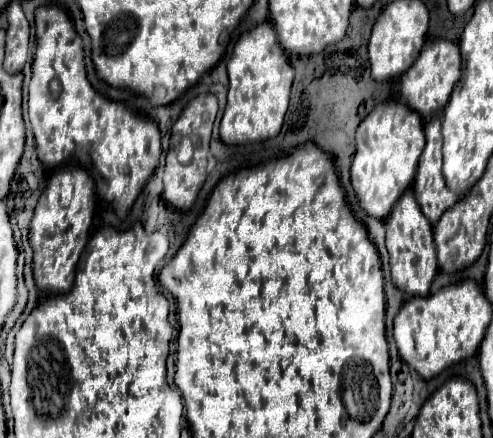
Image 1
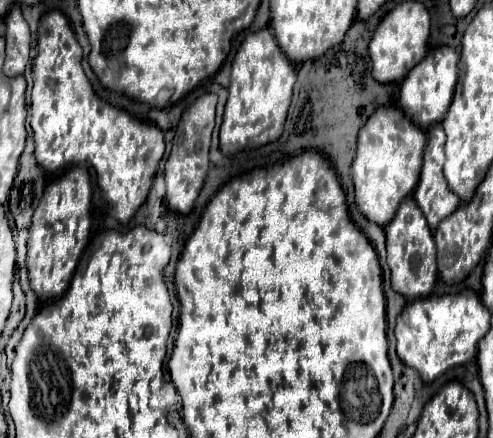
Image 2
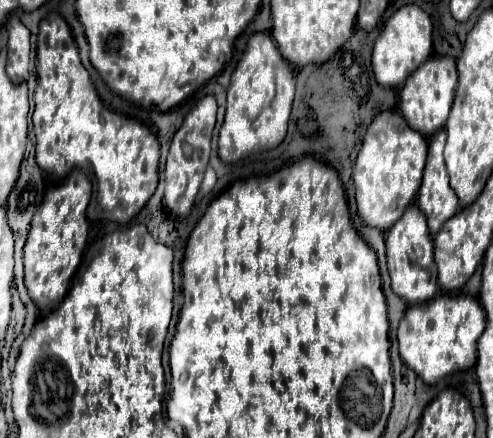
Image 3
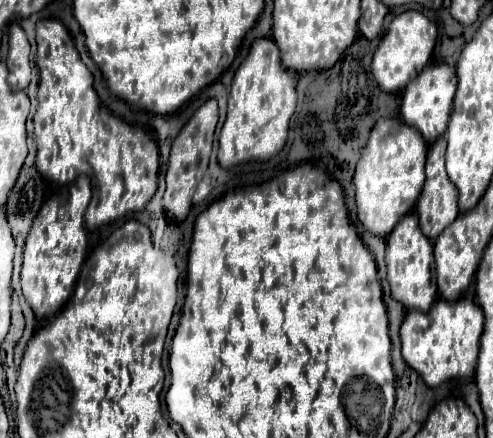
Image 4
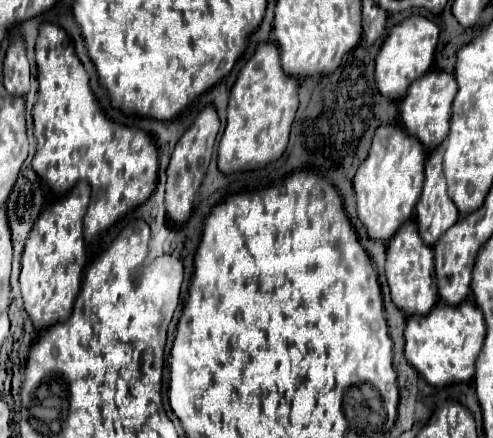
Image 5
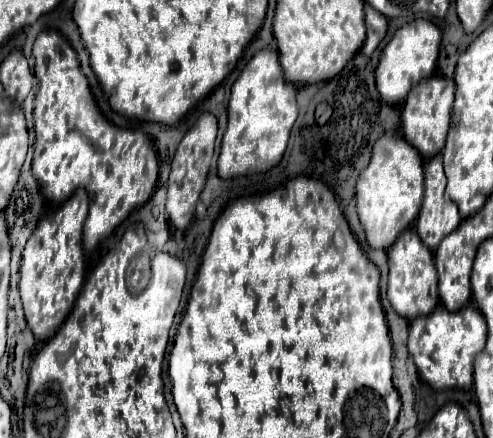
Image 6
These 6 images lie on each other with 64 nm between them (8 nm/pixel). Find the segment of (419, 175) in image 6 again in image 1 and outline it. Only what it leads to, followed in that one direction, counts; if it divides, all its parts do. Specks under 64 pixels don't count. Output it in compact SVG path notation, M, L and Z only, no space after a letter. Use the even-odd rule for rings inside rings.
M400 102L378 104L356 130L356 154L350 176L360 208L378 220L386 220L402 192L412 188L418 158L424 150L424 126L416 112L408 112Z

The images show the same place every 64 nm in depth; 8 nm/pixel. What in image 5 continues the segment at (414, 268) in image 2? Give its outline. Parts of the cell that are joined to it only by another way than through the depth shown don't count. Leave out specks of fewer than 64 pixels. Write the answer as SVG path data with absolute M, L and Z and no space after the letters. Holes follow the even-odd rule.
M406 222L394 238L388 242L388 256L386 256L386 276L390 286L392 302L398 310L402 310L408 316L416 314L428 314L438 304L438 290L436 290L436 278L434 278L434 252L420 240L420 234L416 232L414 222Z

